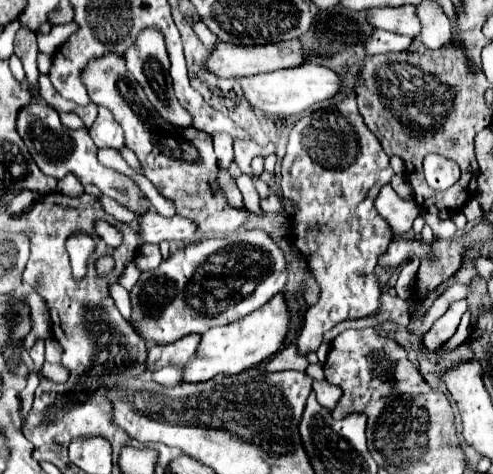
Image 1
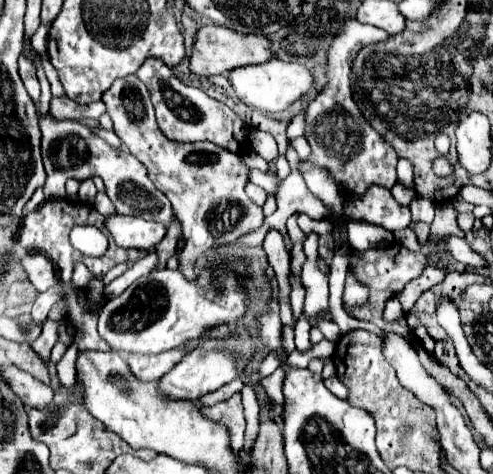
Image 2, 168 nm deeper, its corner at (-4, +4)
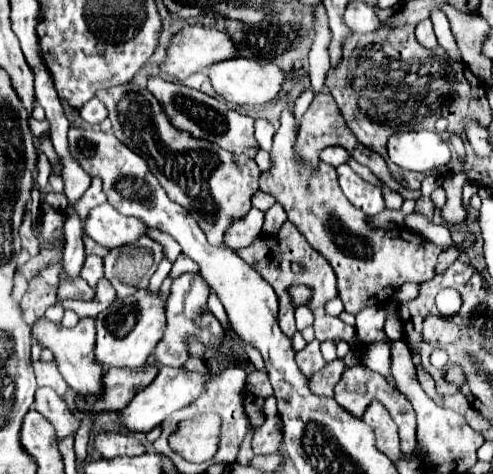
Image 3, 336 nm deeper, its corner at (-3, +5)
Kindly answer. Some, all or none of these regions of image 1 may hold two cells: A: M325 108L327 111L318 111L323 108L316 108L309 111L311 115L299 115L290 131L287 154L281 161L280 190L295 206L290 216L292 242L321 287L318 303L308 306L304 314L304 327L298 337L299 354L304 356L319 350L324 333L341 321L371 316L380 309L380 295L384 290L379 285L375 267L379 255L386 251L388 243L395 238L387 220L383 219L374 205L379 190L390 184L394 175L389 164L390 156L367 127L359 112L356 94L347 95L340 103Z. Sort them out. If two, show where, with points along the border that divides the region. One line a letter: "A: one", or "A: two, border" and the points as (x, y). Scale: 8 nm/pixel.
A: one

